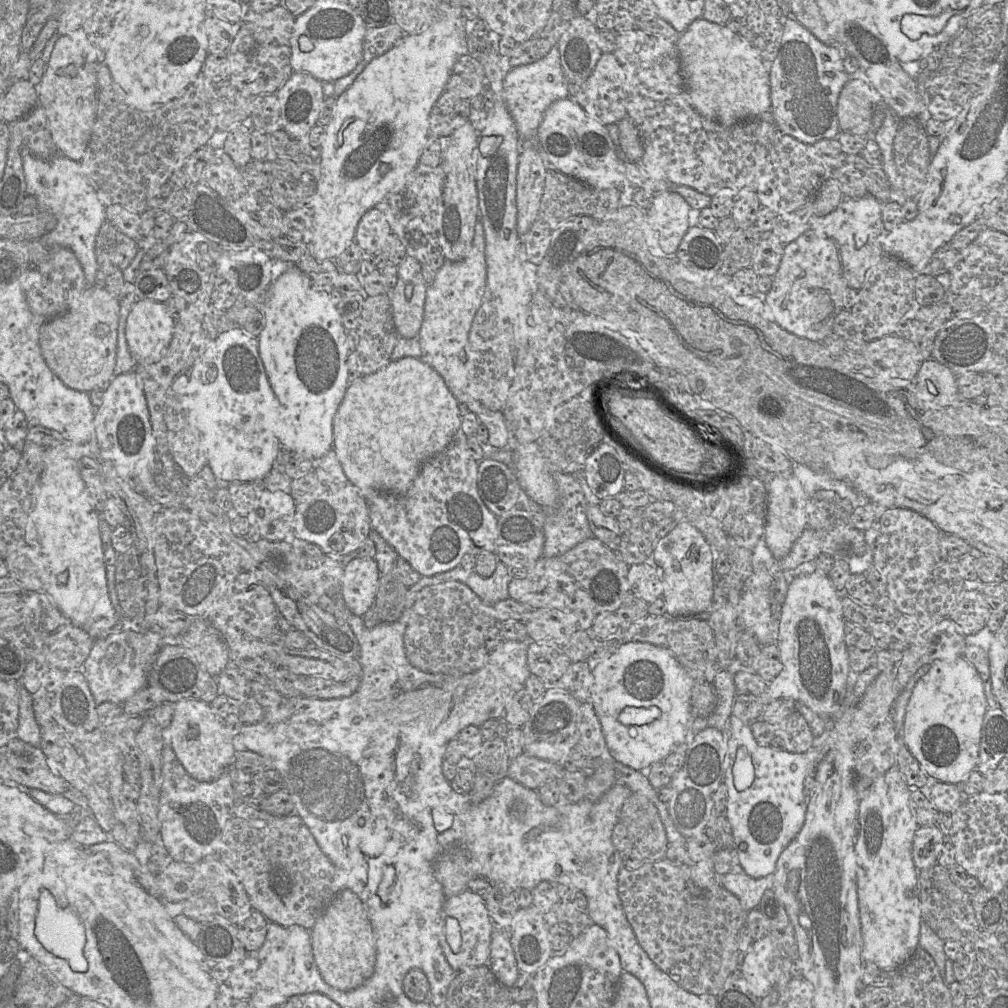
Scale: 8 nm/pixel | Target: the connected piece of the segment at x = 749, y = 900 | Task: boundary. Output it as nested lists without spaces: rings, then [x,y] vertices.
[[[738,863],[734,864],[727,874],[719,877],[719,884],[734,894],[741,907],[748,912],[757,909],[764,892],[771,888],[772,876],[752,878],[744,872]]]

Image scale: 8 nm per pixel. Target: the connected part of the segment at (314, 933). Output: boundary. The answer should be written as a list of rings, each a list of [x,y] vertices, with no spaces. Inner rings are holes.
[[[341,890],[319,916],[310,933],[314,960],[327,984],[350,991],[372,976],[376,963],[374,931],[365,905],[355,892]]]

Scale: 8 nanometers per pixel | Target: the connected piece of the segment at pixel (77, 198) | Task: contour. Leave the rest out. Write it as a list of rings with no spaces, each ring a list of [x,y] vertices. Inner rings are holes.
[[[22,148],[22,163],[26,183],[26,195],[33,196],[39,211],[51,214],[56,219],[55,228],[40,240],[51,248],[61,246],[70,249],[80,262],[88,285],[95,284],[98,263],[95,241],[101,225],[106,220],[106,207],[98,199],[89,181],[88,165],[57,154],[49,161],[42,160]]]

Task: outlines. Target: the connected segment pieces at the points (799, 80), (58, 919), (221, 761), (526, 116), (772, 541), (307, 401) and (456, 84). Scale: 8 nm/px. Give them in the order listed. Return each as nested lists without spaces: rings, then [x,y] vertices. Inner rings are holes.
[[[794,17],[784,21],[780,49],[770,68],[770,98],[773,120],[784,134],[805,143],[814,144],[821,139],[837,139],[840,132],[837,104],[840,93],[852,78],[843,65],[844,56],[836,45],[825,44]]]
[[[46,888],[41,889],[39,897],[35,936],[47,951],[68,961],[73,971],[83,973],[88,970],[88,961],[84,956],[85,929],[81,920],[72,909],[60,907]]]
[[[183,699],[174,704],[171,724],[164,730],[164,741],[171,746],[186,772],[200,782],[216,779],[232,766],[236,756],[233,738],[224,723],[214,715],[210,704],[200,700]]]
[[[558,46],[530,64],[511,68],[504,76],[504,101],[516,124],[521,140],[537,143],[537,130],[544,112],[555,101],[569,97],[569,81],[565,77]]]
[[[793,474],[774,475],[768,484],[766,524],[763,540],[773,557],[783,559],[791,550],[807,525],[807,503],[809,497],[800,481]]]
[[[289,265],[289,268],[272,282],[264,294],[263,313],[265,326],[258,337],[247,334],[241,328],[233,328],[220,333],[189,370],[187,386],[183,389],[181,387],[174,388],[174,392],[171,392],[168,398],[168,403],[174,410],[174,421],[166,421],[167,432],[175,431],[179,424],[184,425],[184,429],[196,427],[207,454],[207,465],[212,469],[219,485],[262,482],[276,466],[276,457],[281,446],[287,446],[293,452],[313,461],[319,460],[333,448],[333,421],[349,385],[347,357],[350,353],[346,337],[347,331],[341,322],[336,306],[326,291],[315,285],[306,274],[294,265]],[[176,411],[183,411],[186,420],[177,420]]]
[[[464,53],[456,60],[446,90],[455,93],[463,100],[470,100],[488,85],[484,68],[477,57]]]

